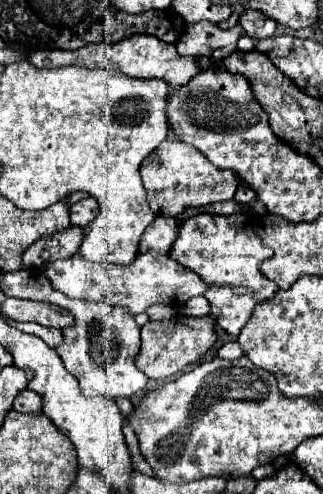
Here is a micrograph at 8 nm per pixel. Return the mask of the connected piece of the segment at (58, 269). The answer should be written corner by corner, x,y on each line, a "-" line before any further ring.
156,217
154,223
144,231
140,243
140,255
132,265
92,263
82,259
80,255
72,255
68,259
50,263
44,269
44,273
48,275
52,287
62,291
70,299
86,299
86,301
124,307
132,315
146,311
154,303
180,307
190,297
204,295
208,287
204,287
204,281
194,271
188,271
184,265
170,259
168,247
176,239
176,233
178,233
178,223
174,217

